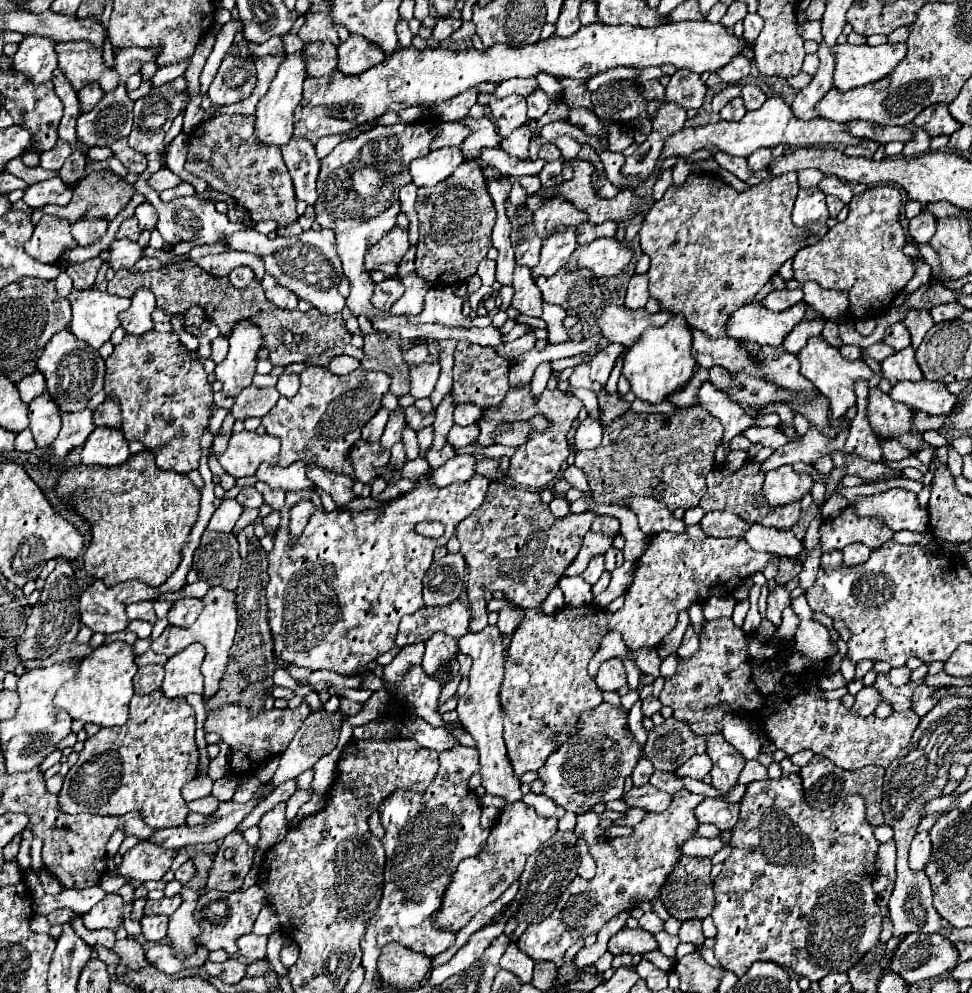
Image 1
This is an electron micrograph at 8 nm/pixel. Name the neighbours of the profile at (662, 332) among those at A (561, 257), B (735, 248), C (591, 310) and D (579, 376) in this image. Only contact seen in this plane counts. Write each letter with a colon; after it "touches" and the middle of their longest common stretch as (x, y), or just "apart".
A: apart
B: touches (684, 317)
C: apart
D: apart

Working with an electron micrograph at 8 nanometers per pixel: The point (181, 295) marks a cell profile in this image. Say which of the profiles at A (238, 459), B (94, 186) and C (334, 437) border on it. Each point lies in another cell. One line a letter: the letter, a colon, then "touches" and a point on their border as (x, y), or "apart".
A: apart
B: apart
C: touches (318, 365)

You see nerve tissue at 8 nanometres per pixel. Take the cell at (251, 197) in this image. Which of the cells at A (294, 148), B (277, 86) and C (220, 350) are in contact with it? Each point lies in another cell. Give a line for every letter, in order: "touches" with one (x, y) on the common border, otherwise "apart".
A: touches (288, 173)
B: touches (257, 137)
C: apart

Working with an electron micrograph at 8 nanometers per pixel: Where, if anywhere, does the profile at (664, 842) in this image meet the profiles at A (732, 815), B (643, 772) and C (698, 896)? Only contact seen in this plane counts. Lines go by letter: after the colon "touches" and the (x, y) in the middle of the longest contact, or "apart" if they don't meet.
A: touches (694, 809)
B: apart
C: touches (668, 876)

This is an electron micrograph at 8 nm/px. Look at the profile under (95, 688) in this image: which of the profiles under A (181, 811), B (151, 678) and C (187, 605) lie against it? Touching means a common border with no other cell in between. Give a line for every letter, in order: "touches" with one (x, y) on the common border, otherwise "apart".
A: touches (127, 716)
B: touches (132, 680)
C: apart

